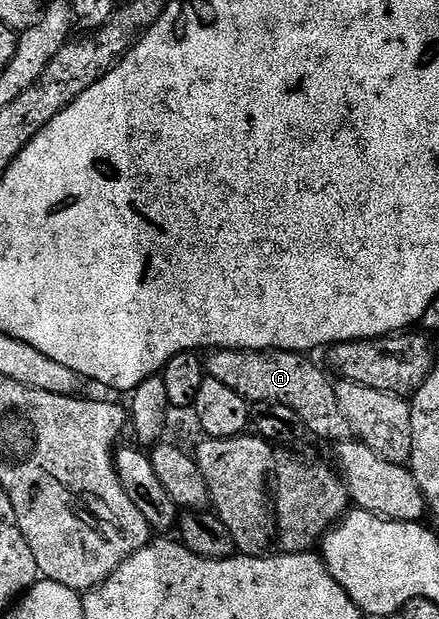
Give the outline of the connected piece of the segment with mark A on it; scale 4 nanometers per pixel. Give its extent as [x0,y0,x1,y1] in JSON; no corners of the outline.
[205,348,353,442]

